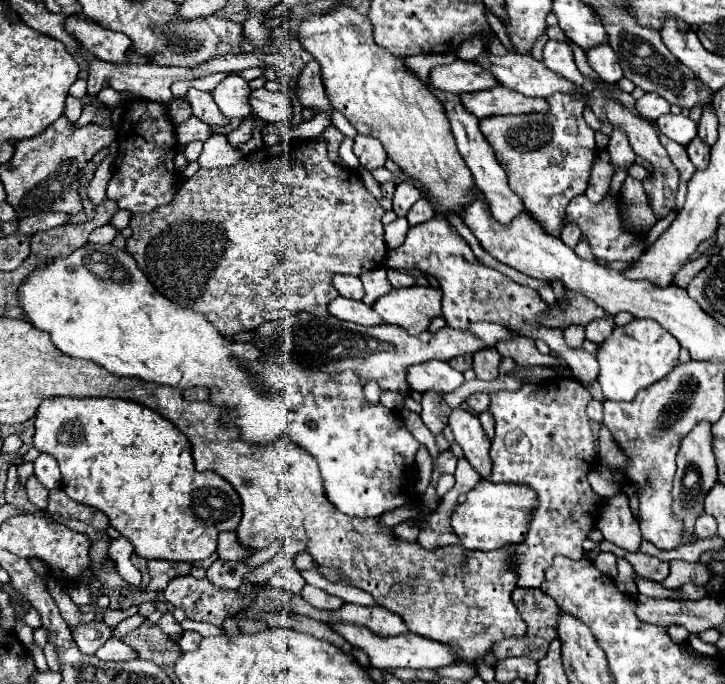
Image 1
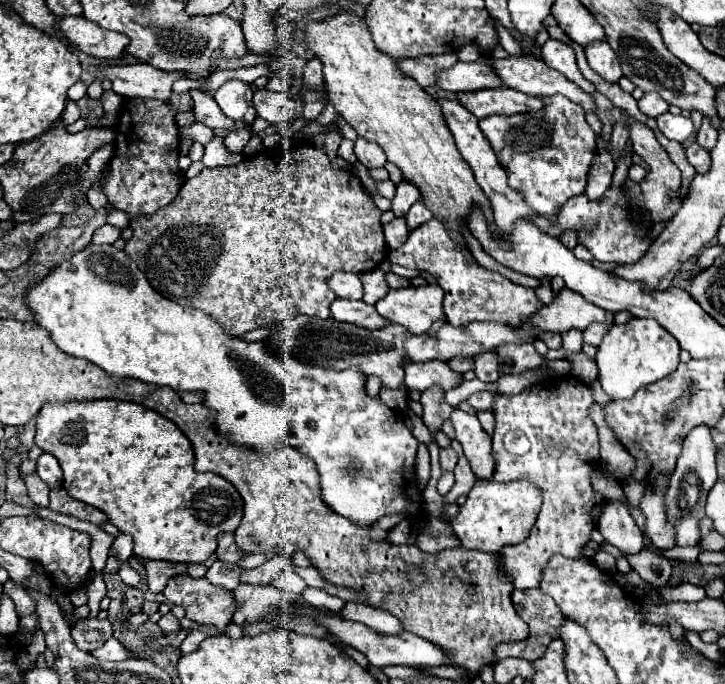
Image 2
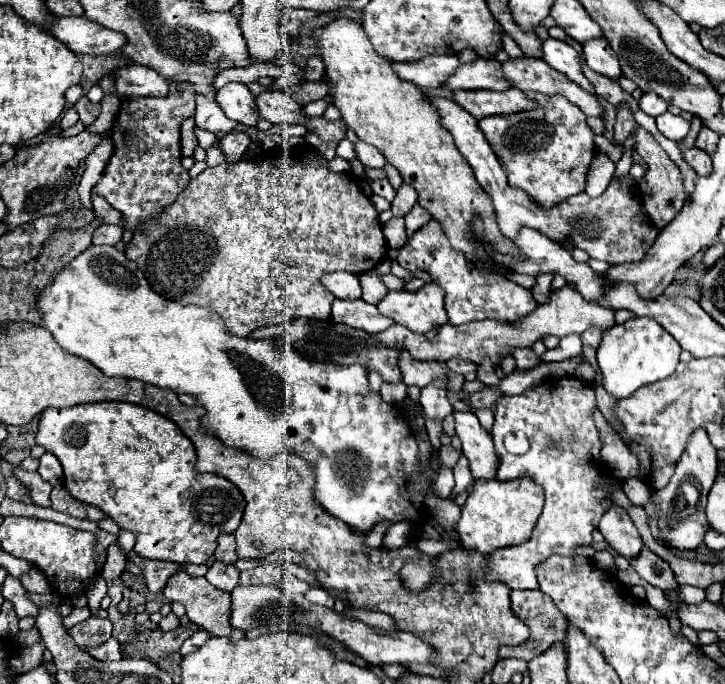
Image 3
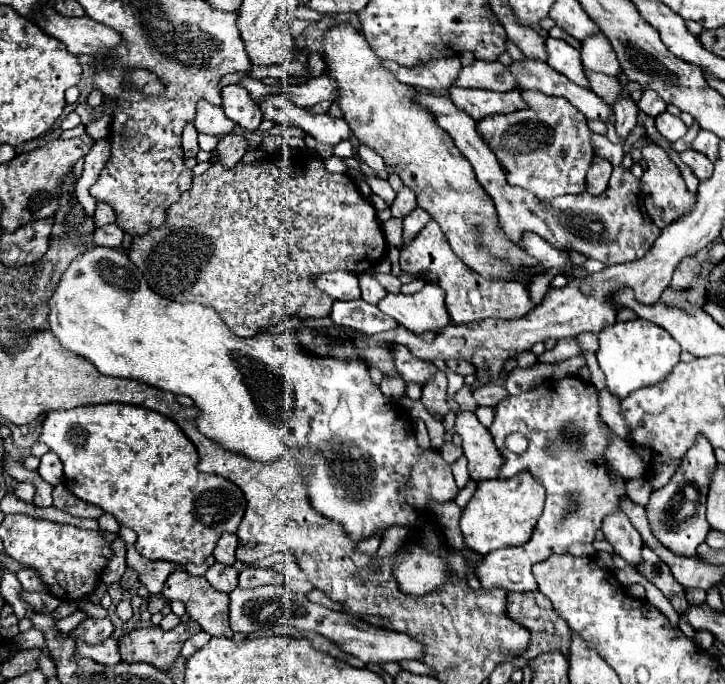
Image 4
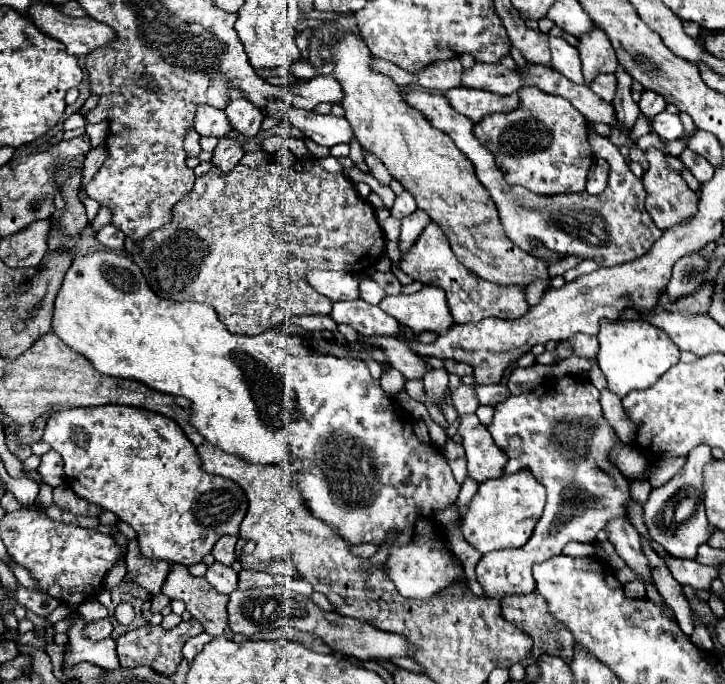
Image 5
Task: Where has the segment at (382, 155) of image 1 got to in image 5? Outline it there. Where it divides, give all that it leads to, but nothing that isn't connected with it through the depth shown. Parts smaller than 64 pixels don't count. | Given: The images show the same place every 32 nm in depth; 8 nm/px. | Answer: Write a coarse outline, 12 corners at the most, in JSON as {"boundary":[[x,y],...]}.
{"boundary":[[364,152],[366,164],[378,182],[388,185],[392,176],[374,154]]}

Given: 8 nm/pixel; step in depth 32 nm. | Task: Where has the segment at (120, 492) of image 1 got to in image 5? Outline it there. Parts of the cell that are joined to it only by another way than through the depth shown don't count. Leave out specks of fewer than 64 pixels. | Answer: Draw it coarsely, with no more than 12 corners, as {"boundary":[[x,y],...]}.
{"boundary":[[60,410],[42,440],[146,558],[202,562],[248,510],[172,418]]}

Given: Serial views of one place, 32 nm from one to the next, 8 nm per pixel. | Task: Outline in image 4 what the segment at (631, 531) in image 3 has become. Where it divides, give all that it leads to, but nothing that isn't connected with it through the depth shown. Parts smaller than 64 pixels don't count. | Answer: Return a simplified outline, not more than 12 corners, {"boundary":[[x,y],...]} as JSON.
{"boundary":[[624,512],[610,514],[602,532],[620,558],[642,562],[642,538]]}

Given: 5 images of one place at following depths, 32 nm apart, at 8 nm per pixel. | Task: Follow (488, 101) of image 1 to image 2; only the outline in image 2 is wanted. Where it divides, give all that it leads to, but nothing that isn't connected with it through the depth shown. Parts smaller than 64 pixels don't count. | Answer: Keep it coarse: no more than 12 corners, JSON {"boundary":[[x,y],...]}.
{"boundary":[[512,88],[460,92],[456,100],[478,120],[542,108]]}

